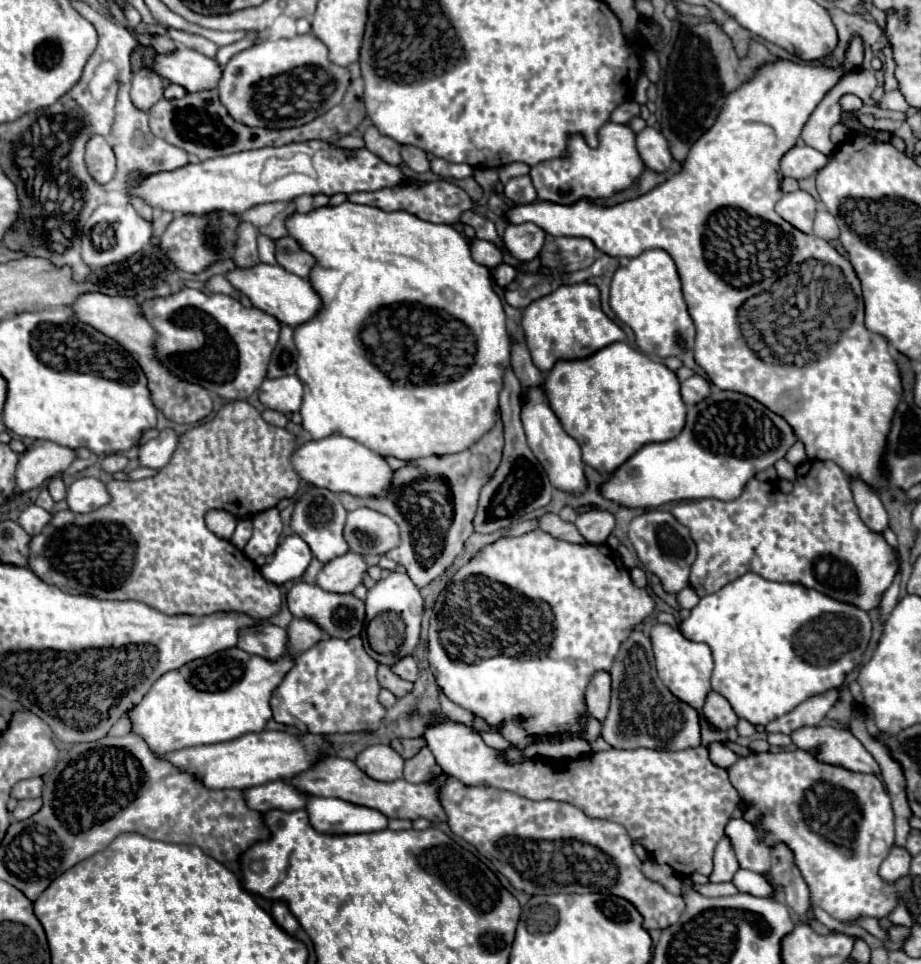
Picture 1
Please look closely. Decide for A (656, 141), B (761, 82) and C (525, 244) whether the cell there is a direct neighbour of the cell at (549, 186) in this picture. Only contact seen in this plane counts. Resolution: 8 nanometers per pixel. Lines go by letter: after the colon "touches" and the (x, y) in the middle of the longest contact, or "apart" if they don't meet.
A: touches (638, 152)
B: touches (568, 204)
C: apart

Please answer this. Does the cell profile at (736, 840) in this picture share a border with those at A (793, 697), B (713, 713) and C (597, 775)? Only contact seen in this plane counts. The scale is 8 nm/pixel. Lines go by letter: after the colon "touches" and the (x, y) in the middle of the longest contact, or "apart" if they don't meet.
A: apart
B: apart
C: touches (725, 826)

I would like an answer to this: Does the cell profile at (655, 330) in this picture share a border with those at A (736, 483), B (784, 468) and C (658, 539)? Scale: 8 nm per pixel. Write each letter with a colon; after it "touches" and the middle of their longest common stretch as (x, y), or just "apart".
A: apart
B: apart
C: apart

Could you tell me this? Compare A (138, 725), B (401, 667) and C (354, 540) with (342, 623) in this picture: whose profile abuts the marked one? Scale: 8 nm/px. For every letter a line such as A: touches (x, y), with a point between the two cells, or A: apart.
A: touches (315, 621)
B: apart
C: apart

